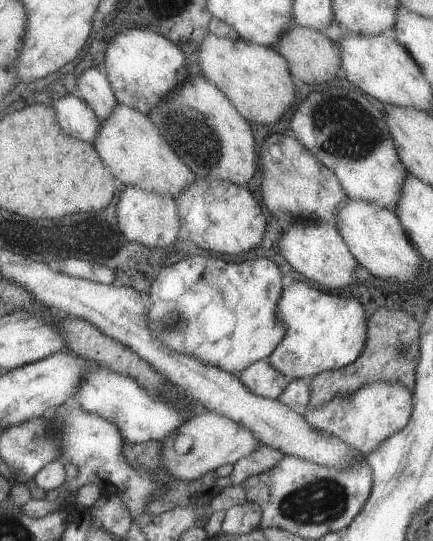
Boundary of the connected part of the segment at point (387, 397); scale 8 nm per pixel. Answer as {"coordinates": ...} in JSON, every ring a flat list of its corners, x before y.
{"coordinates":[[376,381,354,391,351,395,333,396,315,409,299,408,299,413,316,430,334,435,352,448,367,455,391,434,398,432,411,416,411,392,399,384]]}

